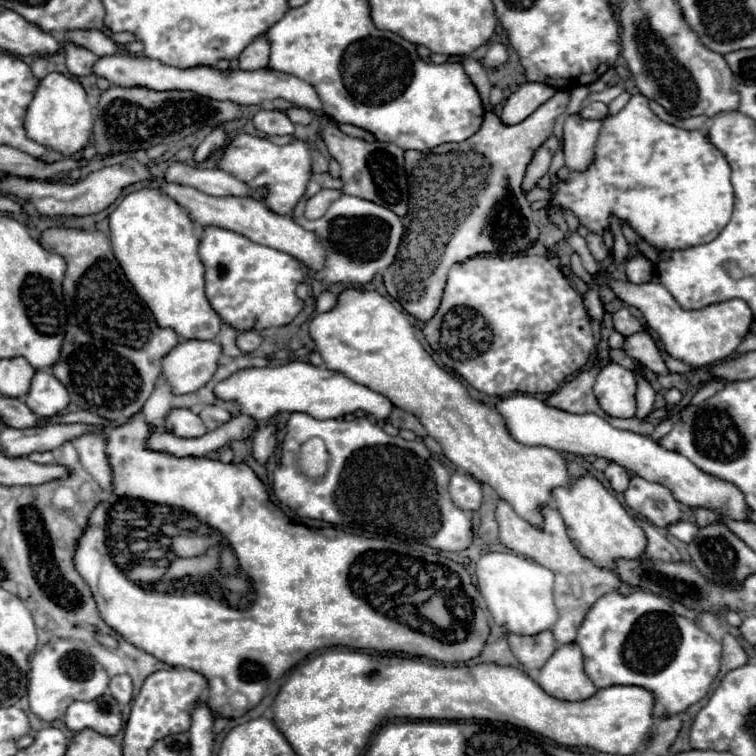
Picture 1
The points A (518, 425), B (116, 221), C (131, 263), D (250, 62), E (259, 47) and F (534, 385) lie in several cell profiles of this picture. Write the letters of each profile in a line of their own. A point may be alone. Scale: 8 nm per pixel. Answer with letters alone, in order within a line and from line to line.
A
B C
D E
F

